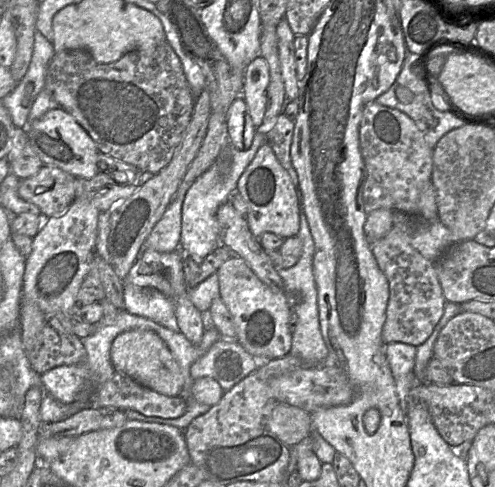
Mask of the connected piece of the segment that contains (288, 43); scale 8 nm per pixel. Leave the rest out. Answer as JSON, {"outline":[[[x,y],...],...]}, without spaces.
{"outline":[[[285,18],[276,25],[278,39],[278,53],[281,75],[284,82],[286,97],[290,101],[296,101],[299,94],[299,80],[296,76],[296,62],[294,50],[295,34],[291,30]]]}

